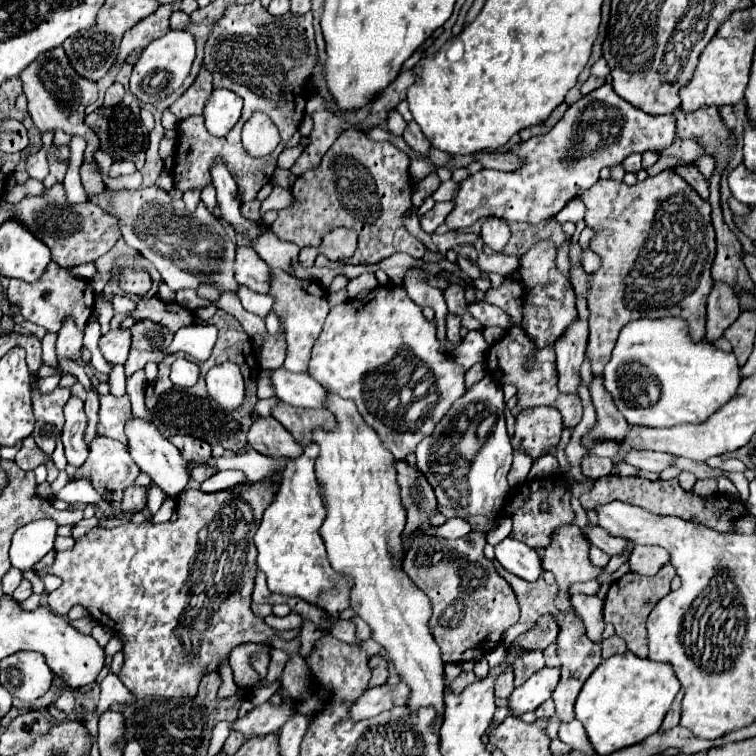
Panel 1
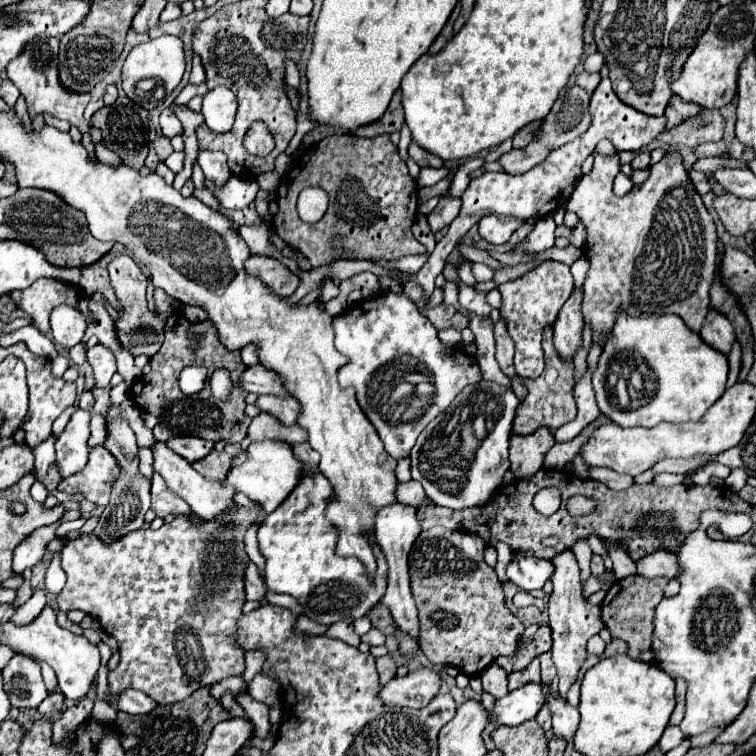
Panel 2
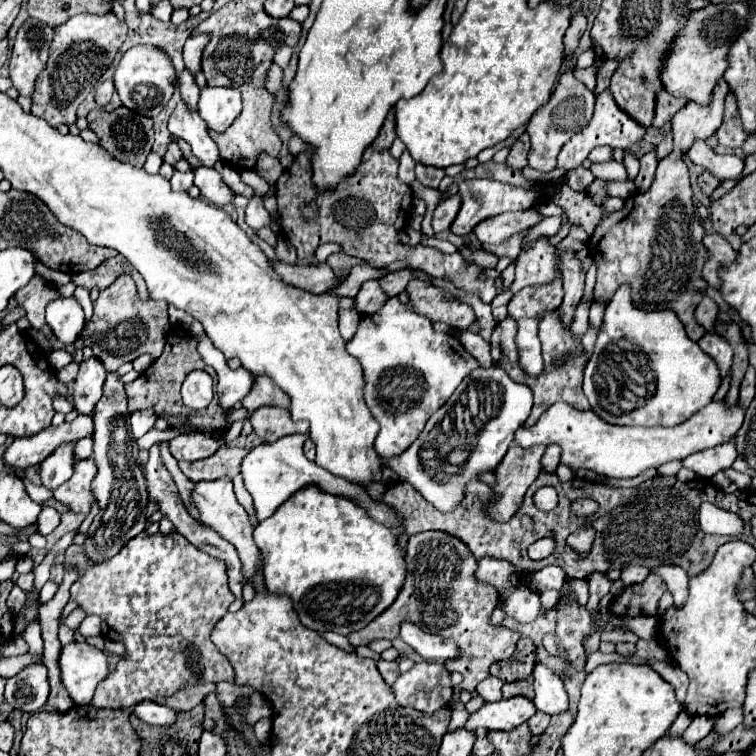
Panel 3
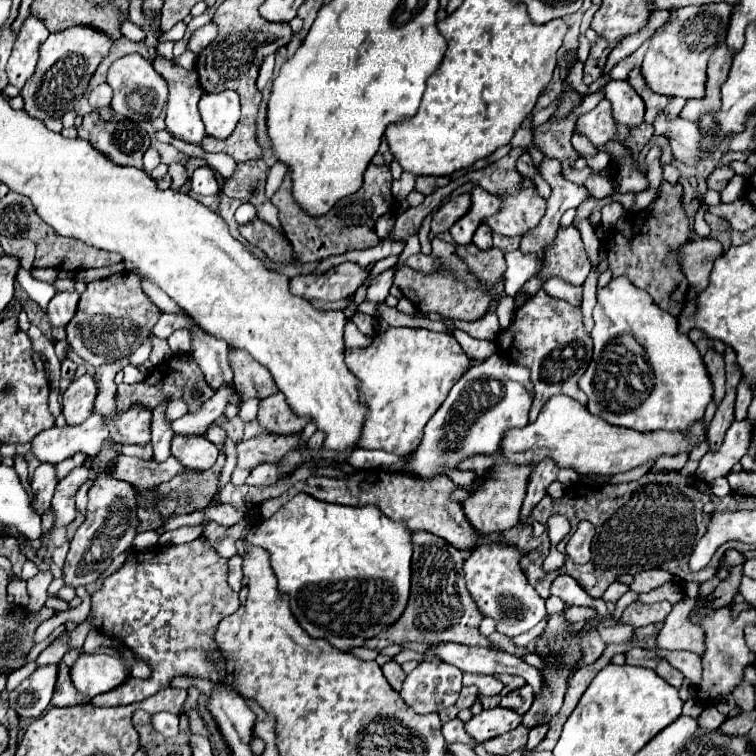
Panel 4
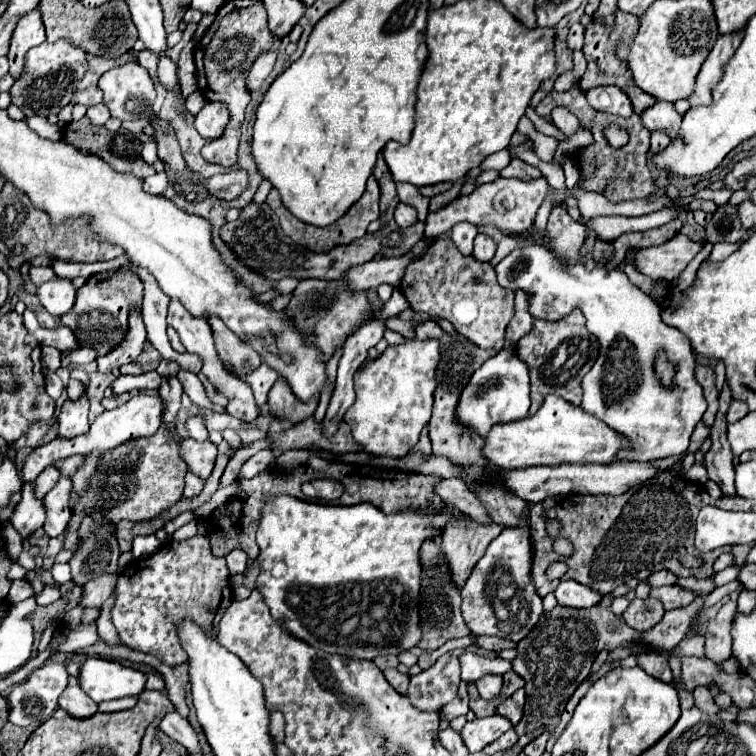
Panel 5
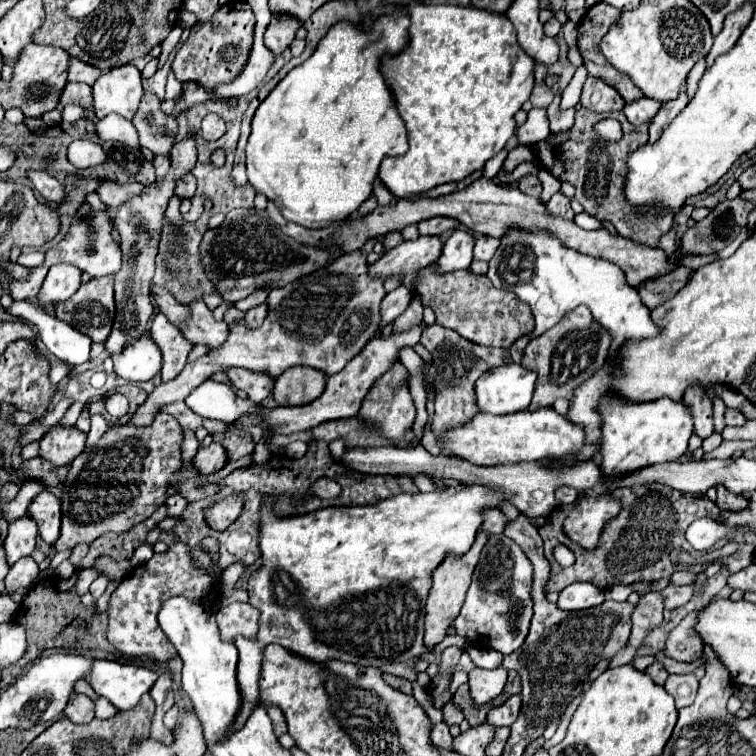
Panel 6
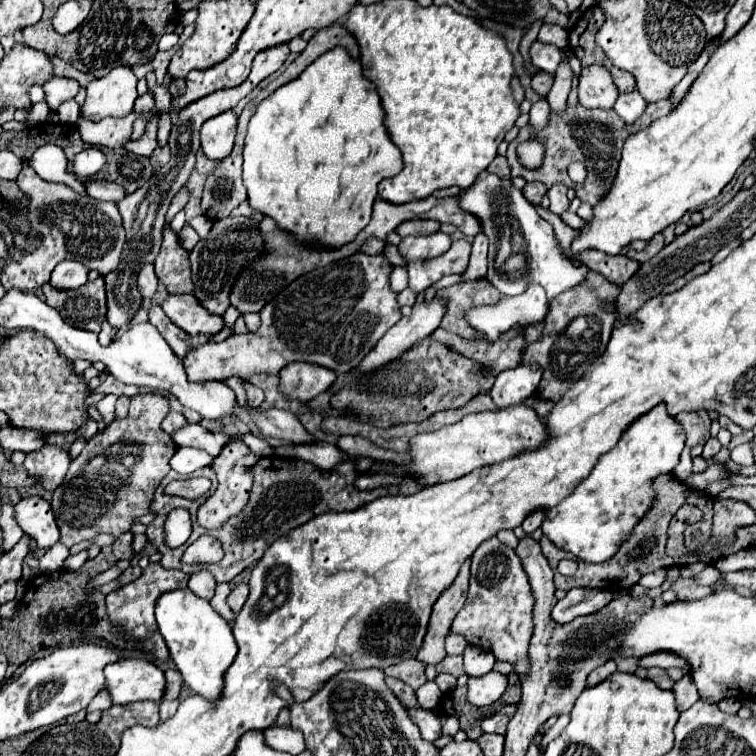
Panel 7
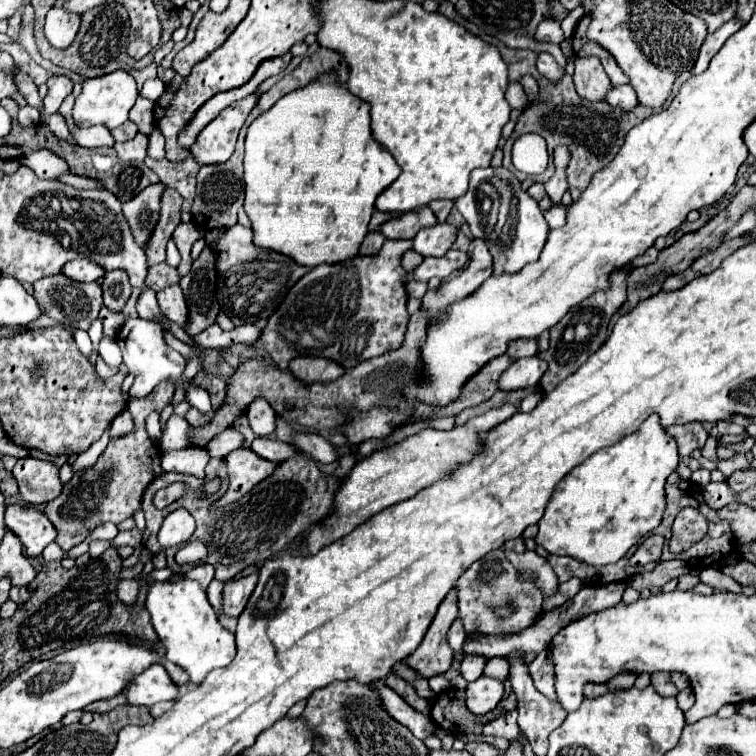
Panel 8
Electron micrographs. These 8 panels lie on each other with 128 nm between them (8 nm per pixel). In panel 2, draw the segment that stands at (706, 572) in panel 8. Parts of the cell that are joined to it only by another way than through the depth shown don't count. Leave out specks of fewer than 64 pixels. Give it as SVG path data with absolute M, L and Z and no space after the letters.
M604 544L604 546L608 550L608 556L614 562L614 576L616 576L616 580L622 580L622 578L628 578L628 576L636 574L636 562L624 550L616 548L614 544Z

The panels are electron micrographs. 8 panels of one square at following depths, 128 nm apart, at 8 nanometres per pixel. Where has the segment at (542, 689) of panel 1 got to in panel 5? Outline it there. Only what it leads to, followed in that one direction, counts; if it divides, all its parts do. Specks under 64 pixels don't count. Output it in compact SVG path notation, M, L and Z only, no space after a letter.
M494 714L494 716L474 718L472 722L466 722L460 736L462 736L468 752L480 752L480 750L484 750L486 744L494 742L508 728L512 728L512 724L504 716Z

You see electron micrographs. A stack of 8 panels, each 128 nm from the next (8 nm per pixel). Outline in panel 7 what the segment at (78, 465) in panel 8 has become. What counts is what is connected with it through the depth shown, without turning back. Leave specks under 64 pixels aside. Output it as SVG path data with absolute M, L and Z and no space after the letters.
M106 394L106 396L96 404L96 410L100 412L100 416L102 416L102 420L104 420L106 426L114 420L114 402L116 402L116 398L118 398L118 396L114 396L114 394Z

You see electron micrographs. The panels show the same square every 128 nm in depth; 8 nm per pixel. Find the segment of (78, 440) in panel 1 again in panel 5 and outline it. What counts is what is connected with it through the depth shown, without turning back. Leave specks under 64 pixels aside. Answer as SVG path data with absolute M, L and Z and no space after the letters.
M32 482L24 484L22 490L22 500L14 510L14 516L10 518L10 524L14 526L14 530L22 536L28 538L30 534L34 534L38 528L42 528L44 524L44 504L42 500L36 500L34 492L32 492Z

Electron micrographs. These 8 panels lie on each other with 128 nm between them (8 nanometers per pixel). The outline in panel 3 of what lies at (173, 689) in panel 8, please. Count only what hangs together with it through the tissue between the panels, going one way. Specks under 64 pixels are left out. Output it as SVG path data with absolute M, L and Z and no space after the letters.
M72 642L62 648L60 670L72 700L90 704L96 686L108 676L108 656L86 642Z

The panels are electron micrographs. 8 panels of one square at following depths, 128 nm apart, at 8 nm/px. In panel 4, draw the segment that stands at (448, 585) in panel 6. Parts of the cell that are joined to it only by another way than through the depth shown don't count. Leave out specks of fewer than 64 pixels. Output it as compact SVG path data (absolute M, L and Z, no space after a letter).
M502 456L496 458L496 476L492 476L492 480L488 480L488 484L484 484L484 488L476 488L476 492L462 504L464 516L470 522L470 526L476 530L476 534L488 536L494 532L510 530L518 524L520 504L526 496L530 472L532 472L532 468L528 468L528 466L508 464Z

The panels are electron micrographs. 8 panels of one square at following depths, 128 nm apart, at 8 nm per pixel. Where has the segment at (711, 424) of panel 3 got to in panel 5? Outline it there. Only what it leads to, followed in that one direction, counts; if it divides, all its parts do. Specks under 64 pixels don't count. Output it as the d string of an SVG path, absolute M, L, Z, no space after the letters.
M548 396L534 416L522 420L496 424L484 438L482 456L498 468L530 468L532 464L610 464L620 450L620 436L604 426L596 416L584 412L580 406L568 404L558 396Z

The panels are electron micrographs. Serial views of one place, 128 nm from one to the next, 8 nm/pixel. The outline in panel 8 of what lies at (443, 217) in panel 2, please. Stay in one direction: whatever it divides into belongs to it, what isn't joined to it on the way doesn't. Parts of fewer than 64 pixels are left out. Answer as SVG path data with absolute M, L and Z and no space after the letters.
M424 206L412 212L406 212L402 216L392 216L390 220L386 220L380 226L380 232L390 238L390 240L400 240L400 238L414 238L418 234L418 230L426 228L426 226L434 226L436 224L436 216L434 212Z

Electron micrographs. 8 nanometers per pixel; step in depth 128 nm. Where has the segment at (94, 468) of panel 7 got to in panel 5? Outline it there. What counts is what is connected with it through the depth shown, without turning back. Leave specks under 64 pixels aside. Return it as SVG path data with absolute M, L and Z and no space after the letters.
M162 424L162 428L152 436L132 438L104 452L98 460L96 472L88 478L86 492L78 496L72 506L72 518L64 532L64 550L74 552L78 548L78 528L84 516L92 516L96 524L110 524L120 520L142 522L158 516L164 508L170 508L174 502L178 502L184 490L186 474L186 462L178 452L180 442L180 436Z

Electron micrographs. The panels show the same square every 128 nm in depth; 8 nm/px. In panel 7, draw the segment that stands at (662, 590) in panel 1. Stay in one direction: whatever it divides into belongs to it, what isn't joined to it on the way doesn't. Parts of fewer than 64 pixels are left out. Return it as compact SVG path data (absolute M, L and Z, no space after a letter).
M684 578L676 580L672 590L676 590L678 600L696 600L696 598L704 598L712 592L708 586L700 586L694 580L684 580Z

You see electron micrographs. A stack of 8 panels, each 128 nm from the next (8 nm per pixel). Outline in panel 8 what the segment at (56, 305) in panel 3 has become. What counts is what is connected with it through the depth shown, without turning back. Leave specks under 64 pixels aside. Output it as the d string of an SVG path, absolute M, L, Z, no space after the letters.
M82 258L82 260L72 260L68 262L62 272L70 278L70 280L76 280L76 282L96 282L104 276L104 268L100 264L94 264L92 260L88 258Z

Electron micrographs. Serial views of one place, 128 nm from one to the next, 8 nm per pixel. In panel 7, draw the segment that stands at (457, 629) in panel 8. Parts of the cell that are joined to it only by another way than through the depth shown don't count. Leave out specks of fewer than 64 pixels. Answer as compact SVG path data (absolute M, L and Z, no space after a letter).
M450 634L446 638L446 652L448 654L462 654L466 646L468 646L468 642L464 640L462 634Z

